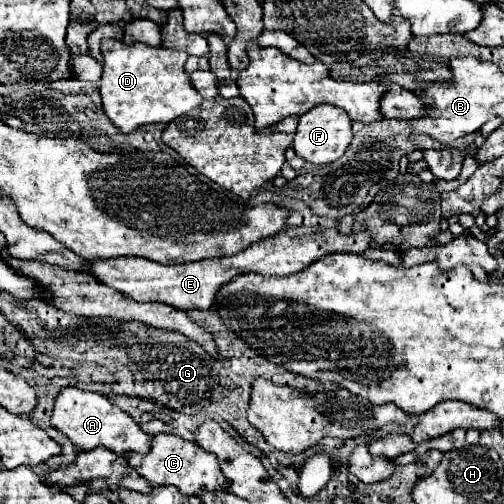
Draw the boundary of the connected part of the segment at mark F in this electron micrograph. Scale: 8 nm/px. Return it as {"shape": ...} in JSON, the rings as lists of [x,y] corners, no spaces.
{"shape":[[[316,106],[308,110],[308,114],[300,116],[292,148],[306,162],[322,166],[338,160],[346,152],[350,140],[352,140],[352,120],[348,118],[348,114],[336,106]]]}

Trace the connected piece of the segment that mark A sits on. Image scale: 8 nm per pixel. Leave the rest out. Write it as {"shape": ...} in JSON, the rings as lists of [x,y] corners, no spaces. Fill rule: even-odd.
{"shape":[[[64,386],[56,396],[52,412],[54,412],[50,418],[52,426],[56,430],[60,430],[62,434],[66,434],[78,450],[92,450],[92,448],[104,446],[118,454],[126,454],[126,452],[142,452],[144,454],[150,448],[152,436],[144,434],[140,430],[140,426],[124,410],[120,410],[116,404],[112,404],[102,394],[84,392],[76,386]]]}

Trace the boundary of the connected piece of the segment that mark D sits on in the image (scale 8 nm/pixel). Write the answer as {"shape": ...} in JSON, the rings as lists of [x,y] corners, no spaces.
{"shape":[[[104,38],[102,56],[102,108],[122,132],[132,132],[146,124],[168,124],[176,116],[200,106],[202,102],[202,96],[190,82],[190,74],[184,70],[188,54],[180,54],[178,50],[168,50],[162,46],[152,48],[146,44],[126,44],[122,40]]]}

